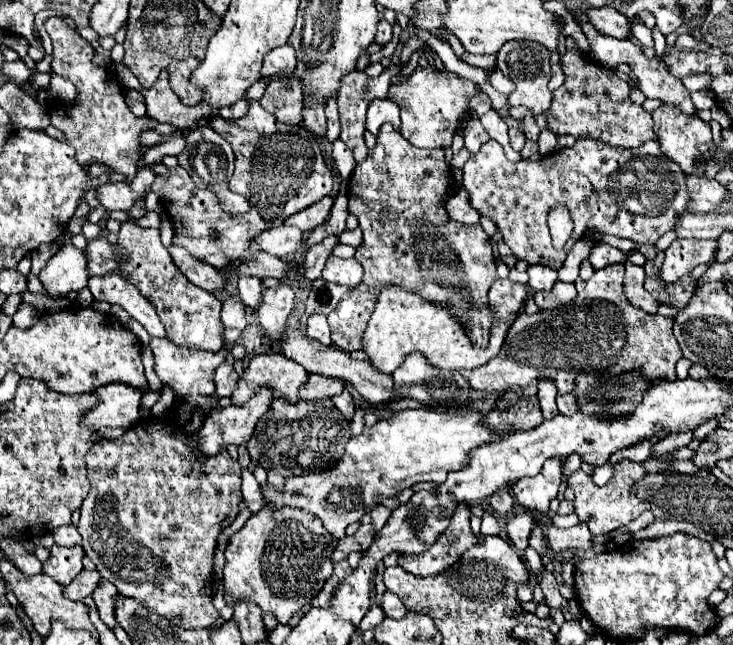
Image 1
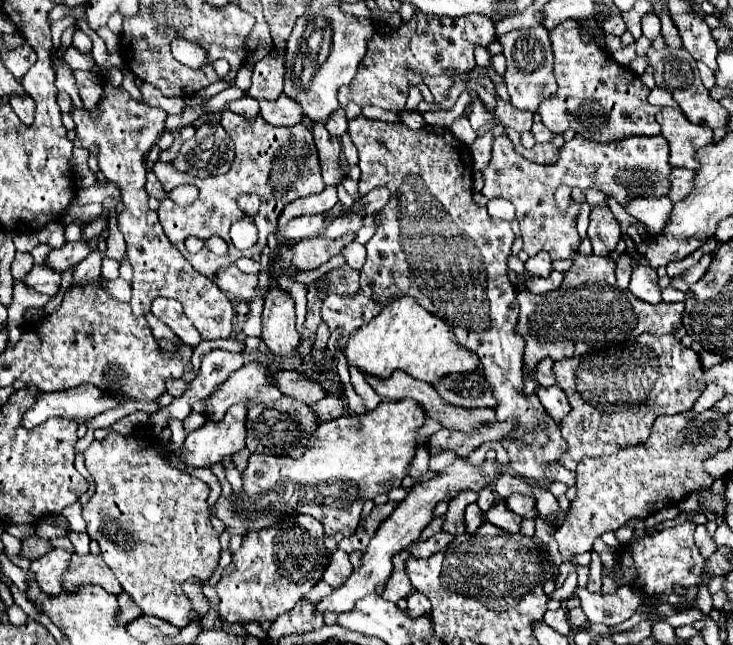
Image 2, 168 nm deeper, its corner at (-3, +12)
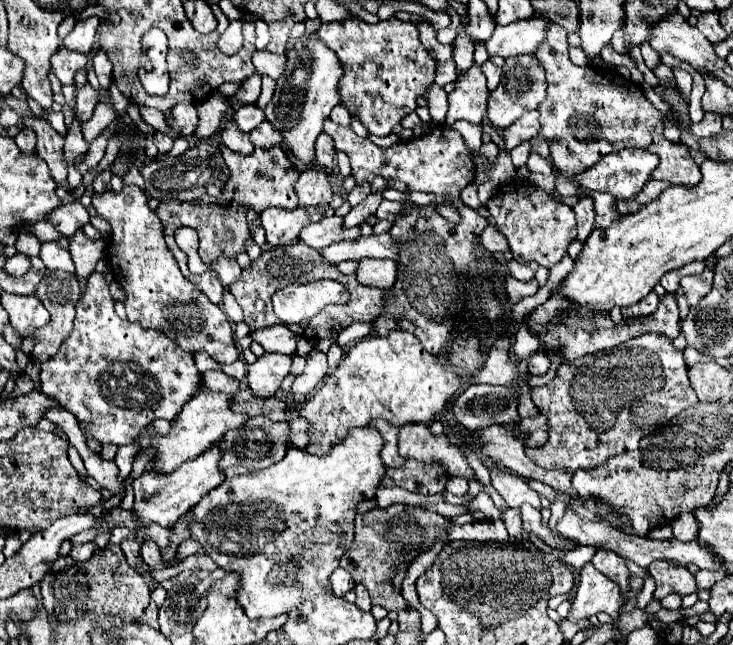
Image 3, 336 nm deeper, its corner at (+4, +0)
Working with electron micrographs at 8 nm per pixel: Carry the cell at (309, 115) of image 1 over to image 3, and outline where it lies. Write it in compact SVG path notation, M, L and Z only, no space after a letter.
M313 164L307 170L301 172L295 192L299 198L299 206L319 206L319 204L329 204L333 198L333 188L329 182L329 174L325 168Z

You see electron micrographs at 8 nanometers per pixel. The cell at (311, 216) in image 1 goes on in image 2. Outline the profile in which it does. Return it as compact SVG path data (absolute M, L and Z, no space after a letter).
M326 186L320 194L308 196L308 198L298 198L288 204L288 208L282 210L282 220L290 220L294 216L304 216L304 214L324 214L334 208L338 202L336 196L336 186Z

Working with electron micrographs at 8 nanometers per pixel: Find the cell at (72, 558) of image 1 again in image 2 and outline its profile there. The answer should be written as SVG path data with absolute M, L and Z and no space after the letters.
M54 548L52 552L48 552L48 556L42 556L40 560L34 560L30 564L30 570L36 574L36 580L46 594L54 596L62 592L64 572L68 570L70 560L72 552L64 548Z

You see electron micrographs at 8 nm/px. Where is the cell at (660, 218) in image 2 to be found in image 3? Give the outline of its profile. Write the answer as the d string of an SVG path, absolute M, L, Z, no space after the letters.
M581 186L579 189L586 195L591 196L595 200L595 226L597 228L607 228L613 224L613 220L617 216L621 216L613 206L615 206L615 198L609 194L601 194L601 192L594 192L587 190Z

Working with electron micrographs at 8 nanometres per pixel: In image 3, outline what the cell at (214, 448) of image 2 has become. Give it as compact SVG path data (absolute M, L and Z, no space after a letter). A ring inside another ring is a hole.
M213 446L211 450L203 452L197 460L185 462L169 474L143 472L141 478L133 480L133 490L135 490L133 512L137 520L141 520L141 524L159 524L163 528L173 528L175 522L203 498L203 494L207 494L209 490L217 488L223 482L225 476L219 470L219 460L221 460L221 452L217 446ZM143 494L147 498L143 498Z

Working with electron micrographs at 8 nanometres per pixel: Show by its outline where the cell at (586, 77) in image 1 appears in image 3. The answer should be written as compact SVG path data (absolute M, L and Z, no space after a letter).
M551 24L535 56L547 74L547 100L539 106L543 136L553 136L551 158L555 168L573 178L595 162L623 148L647 148L651 136L663 134L665 116L645 98L641 86L625 80L609 66L575 66L567 56L567 30Z

